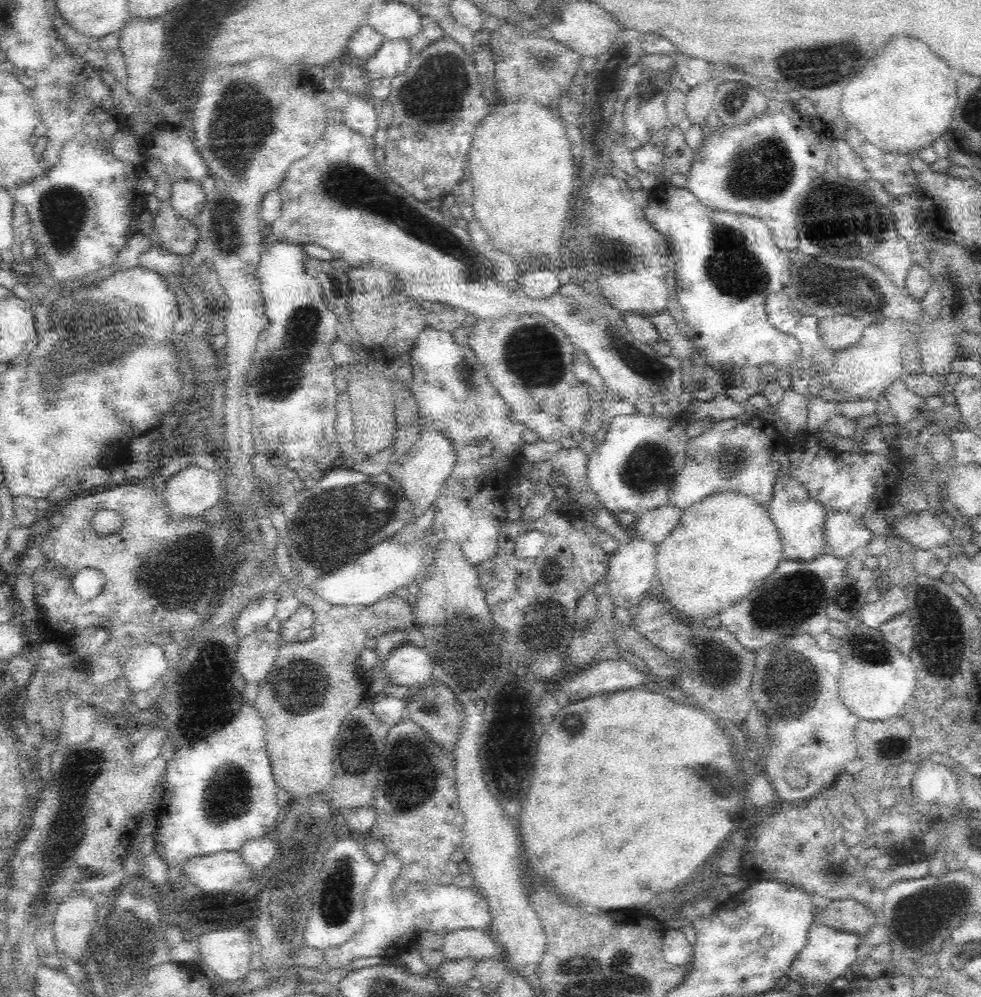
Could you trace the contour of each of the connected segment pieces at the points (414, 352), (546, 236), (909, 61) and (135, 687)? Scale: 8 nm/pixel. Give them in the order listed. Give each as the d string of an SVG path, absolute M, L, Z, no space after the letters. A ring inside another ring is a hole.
M424 327L409 352L412 368L410 390L417 400L423 428L433 428L447 436L456 455L454 468L442 486L438 499L433 502L435 517L432 533L428 537L429 543L435 551L440 541L458 541L466 559L477 565L485 560L492 560L498 554L499 528L508 519L508 512L504 509L504 500L509 492L508 476L516 474L518 466L522 464L518 458L521 455L525 426L513 420L508 404L490 384L487 368L476 366L477 357L470 352L472 351L466 346L456 344L452 333Z
M522 100L522 102L497 101L498 110L490 110L490 116L478 126L472 148L468 170L474 182L473 218L479 220L492 246L509 254L514 259L517 271L532 272L539 265L548 270L558 270L564 276L564 265L560 260L564 222L569 222L572 193L577 190L574 162L570 141L563 122L548 106Z
M896 36L872 56L860 74L852 76L841 96L841 111L847 124L864 135L864 138L878 149L890 153L908 155L931 147L937 138L949 131L956 106L956 82L952 78L952 68L948 68L938 56L934 56L928 46L920 40Z
M136 646L132 648L130 656L127 656L123 671L129 682L131 693L142 692L146 686L152 686L158 682L162 672L168 668L168 662L164 660L162 646Z

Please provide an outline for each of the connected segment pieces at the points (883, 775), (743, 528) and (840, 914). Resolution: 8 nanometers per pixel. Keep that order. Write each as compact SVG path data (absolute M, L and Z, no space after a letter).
M896 715L886 720L864 720L860 719L854 729L854 740L857 747L857 759L862 760L861 770L853 774L853 787L851 795L855 798L856 804L863 810L868 821L873 821L882 816L887 810L880 806L878 795L885 787L888 780L888 767L891 765L900 765L906 762L908 752L908 737L912 732L912 727L905 718Z
M734 492L706 497L694 506L681 510L682 514L674 530L656 545L655 582L662 584L662 599L681 620L700 624L710 616L722 612L730 604L736 604L763 584L781 562L781 536L766 507L756 502Z
M851 899L831 901L826 908L817 910L816 919L822 926L857 934L861 937L871 926L879 923L872 911L868 911L864 905Z

